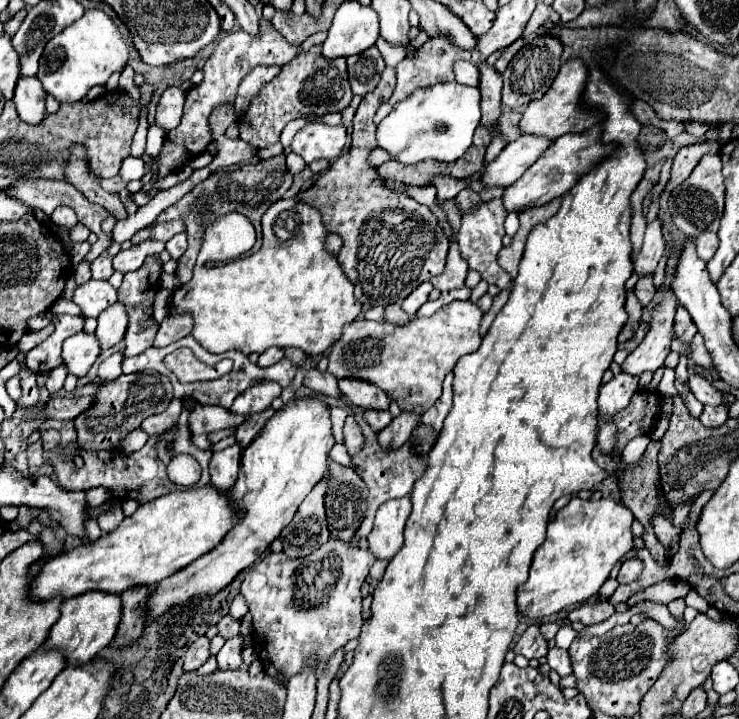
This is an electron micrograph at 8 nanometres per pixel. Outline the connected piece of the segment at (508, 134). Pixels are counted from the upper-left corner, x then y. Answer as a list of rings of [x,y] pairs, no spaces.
[[[505,110],[503,116],[501,116],[501,120],[499,120],[501,134],[503,134],[507,140],[511,140],[511,142],[521,136],[519,120],[521,120],[521,114],[519,114],[519,112],[513,112],[513,110]]]

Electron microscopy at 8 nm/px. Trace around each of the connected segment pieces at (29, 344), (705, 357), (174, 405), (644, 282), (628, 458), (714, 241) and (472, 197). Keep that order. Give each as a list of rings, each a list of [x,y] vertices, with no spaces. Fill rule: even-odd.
[[[53,315],[52,321],[45,328],[37,330],[37,332],[25,332],[23,338],[19,340],[17,348],[19,348],[19,350],[31,350],[31,348],[35,348],[39,342],[43,342],[45,338],[48,338],[52,334],[56,319],[57,316]]]
[[[697,334],[697,336],[693,338],[689,358],[693,360],[693,364],[703,366],[703,368],[705,368],[705,370],[709,370],[711,374],[715,374],[715,372],[717,372],[717,368],[713,368],[713,362],[711,362],[711,358],[709,358],[709,354],[707,354],[705,346],[703,346],[703,336],[701,336],[701,334]]]
[[[171,400],[171,404],[169,404],[167,410],[145,418],[145,420],[141,422],[141,428],[143,428],[147,434],[162,434],[177,422],[179,412],[181,412],[181,400]]]
[[[649,274],[649,276],[641,276],[639,282],[637,282],[637,286],[635,286],[635,296],[639,298],[639,302],[641,302],[643,306],[647,306],[647,304],[651,302],[653,294],[655,294],[653,274]]]
[[[647,434],[635,437],[627,444],[623,452],[621,453],[622,466],[635,464],[640,460],[641,456],[643,455],[643,452],[645,452],[648,444],[651,441],[651,438],[646,435]]]
[[[703,232],[701,236],[695,238],[695,244],[697,244],[697,256],[707,262],[707,260],[711,260],[713,254],[717,252],[717,248],[719,248],[719,238],[717,238],[715,232]]]
[[[463,188],[463,190],[457,194],[457,202],[461,204],[461,210],[473,208],[473,204],[477,204],[477,200],[481,200],[481,198],[479,198],[479,194],[473,192],[471,188]]]

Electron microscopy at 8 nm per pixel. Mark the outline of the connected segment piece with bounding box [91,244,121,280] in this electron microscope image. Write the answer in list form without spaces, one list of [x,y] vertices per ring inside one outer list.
[[[113,244],[113,246],[109,246],[97,260],[91,262],[93,278],[97,278],[97,280],[107,280],[107,278],[113,274],[111,260],[113,260],[113,256],[115,256],[119,250],[121,250],[121,246],[119,246],[119,244]]]

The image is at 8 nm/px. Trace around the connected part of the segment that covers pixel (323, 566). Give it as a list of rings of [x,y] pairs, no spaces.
[[[329,538],[327,544],[317,548],[317,552],[301,556],[301,560],[289,560],[285,552],[269,552],[247,572],[241,584],[241,594],[245,596],[249,612],[253,616],[253,648],[259,654],[263,670],[269,672],[269,676],[273,676],[277,682],[281,682],[281,686],[285,686],[285,680],[289,680],[289,676],[301,672],[301,668],[305,668],[309,660],[315,660],[313,670],[319,678],[321,674],[325,674],[331,654],[359,636],[363,624],[361,586],[373,562],[375,558],[367,550],[361,550],[337,538]]]

